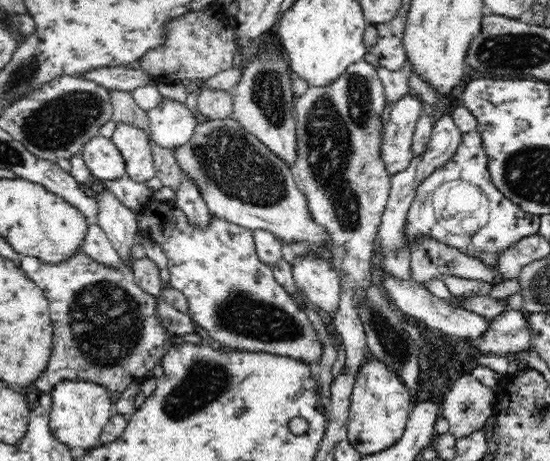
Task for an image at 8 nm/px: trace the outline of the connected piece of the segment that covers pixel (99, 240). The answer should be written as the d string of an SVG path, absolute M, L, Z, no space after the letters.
M96 222L88 224L86 237L83 239L80 250L85 251L99 263L124 269L118 252L112 247L112 242L108 239L106 232Z

